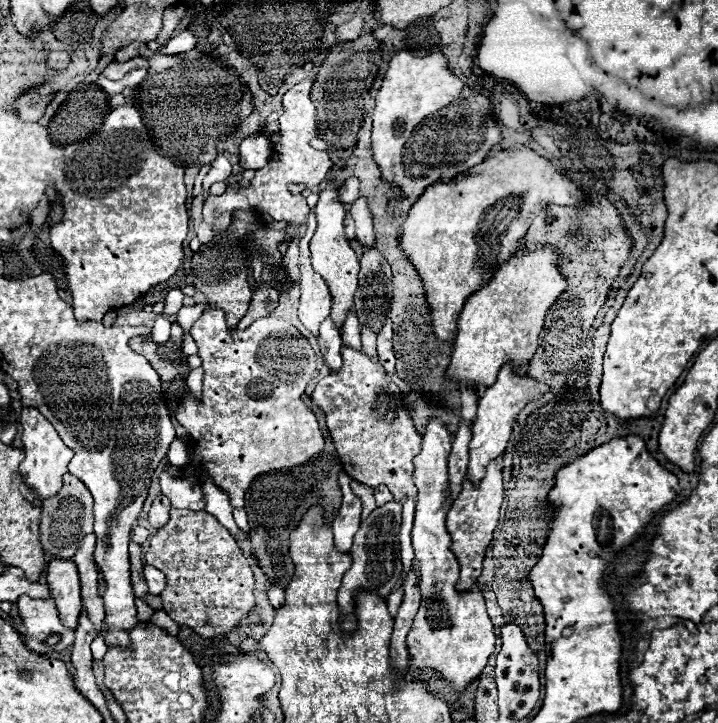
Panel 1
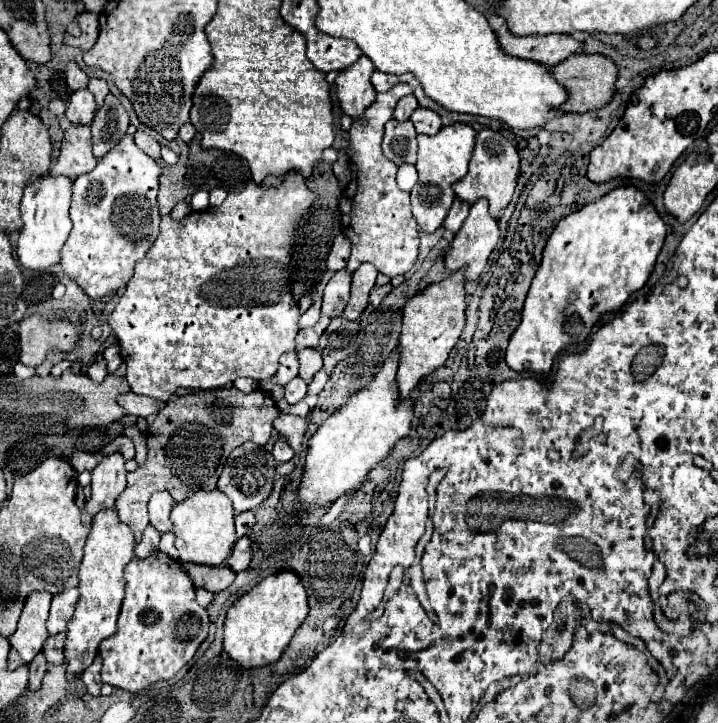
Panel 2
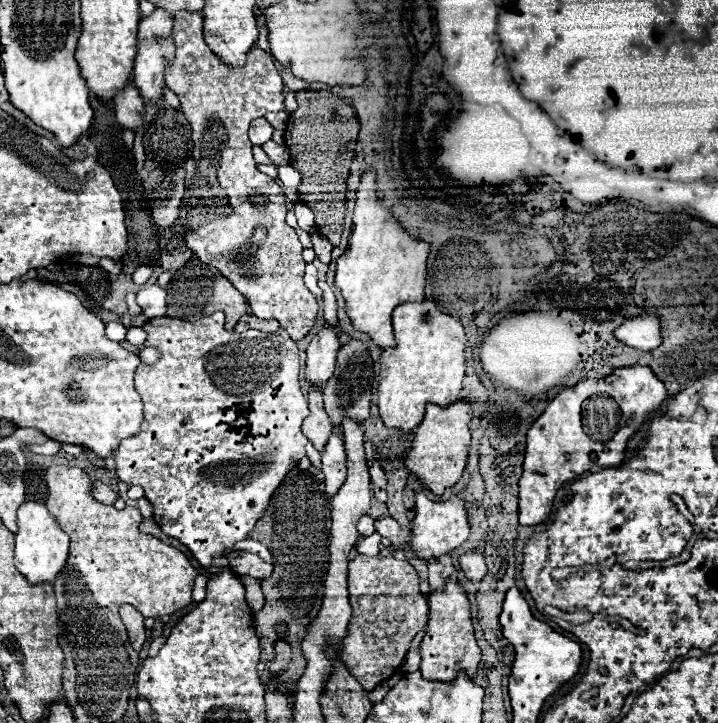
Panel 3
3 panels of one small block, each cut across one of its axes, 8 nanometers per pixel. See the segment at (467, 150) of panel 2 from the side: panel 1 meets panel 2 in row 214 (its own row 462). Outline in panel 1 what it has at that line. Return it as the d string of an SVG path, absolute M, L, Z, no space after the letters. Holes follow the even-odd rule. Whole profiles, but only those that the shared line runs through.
M430 420L426 434L422 436L422 452L414 458L414 484L418 488L418 504L412 528L412 544L420 566L420 610L414 618L412 630L408 632L408 652L412 666L420 672L434 672L448 686L462 694L486 668L490 654L496 646L494 626L486 614L482 592L456 592L458 562L450 552L452 538L444 526L450 508L448 502L448 472L446 462L450 454L452 436L442 422Z

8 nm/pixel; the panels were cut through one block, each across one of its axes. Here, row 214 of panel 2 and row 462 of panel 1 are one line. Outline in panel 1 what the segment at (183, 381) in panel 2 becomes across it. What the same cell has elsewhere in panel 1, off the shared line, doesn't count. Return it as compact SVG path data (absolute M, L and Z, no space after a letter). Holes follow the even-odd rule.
M206 308L202 316L192 324L190 336L198 346L198 356L202 358L204 382L202 382L202 402L194 402L194 394L188 390L174 410L176 420L188 432L188 472L178 472L170 476L170 466L166 464L160 474L162 494L172 500L172 508L188 508L200 512L206 508L204 500L204 474L228 496L232 508L244 506L244 494L252 480L270 470L292 468L308 462L312 456L322 452L324 436L318 428L316 416L302 400L304 390L300 384L296 388L272 388L272 392L256 392L256 396L244 396L244 392L216 392L216 352L228 348L228 336L248 336L256 340L260 332L284 332L288 322L282 318L260 318L246 330L232 330L226 326L224 312L220 308Z

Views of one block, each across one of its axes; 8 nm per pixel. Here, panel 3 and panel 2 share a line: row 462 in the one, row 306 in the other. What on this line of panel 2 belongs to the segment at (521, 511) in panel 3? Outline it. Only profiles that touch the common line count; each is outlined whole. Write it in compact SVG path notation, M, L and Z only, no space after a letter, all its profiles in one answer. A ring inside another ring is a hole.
M618 186L602 198L582 204L576 212L564 216L546 242L542 262L524 302L522 322L510 336L506 348L508 366L516 372L530 370L536 374L548 374L556 354L562 348L570 344L582 344L602 314L620 310L628 296L646 284L650 272L654 270L664 238L666 222L660 218L654 204L634 186Z

